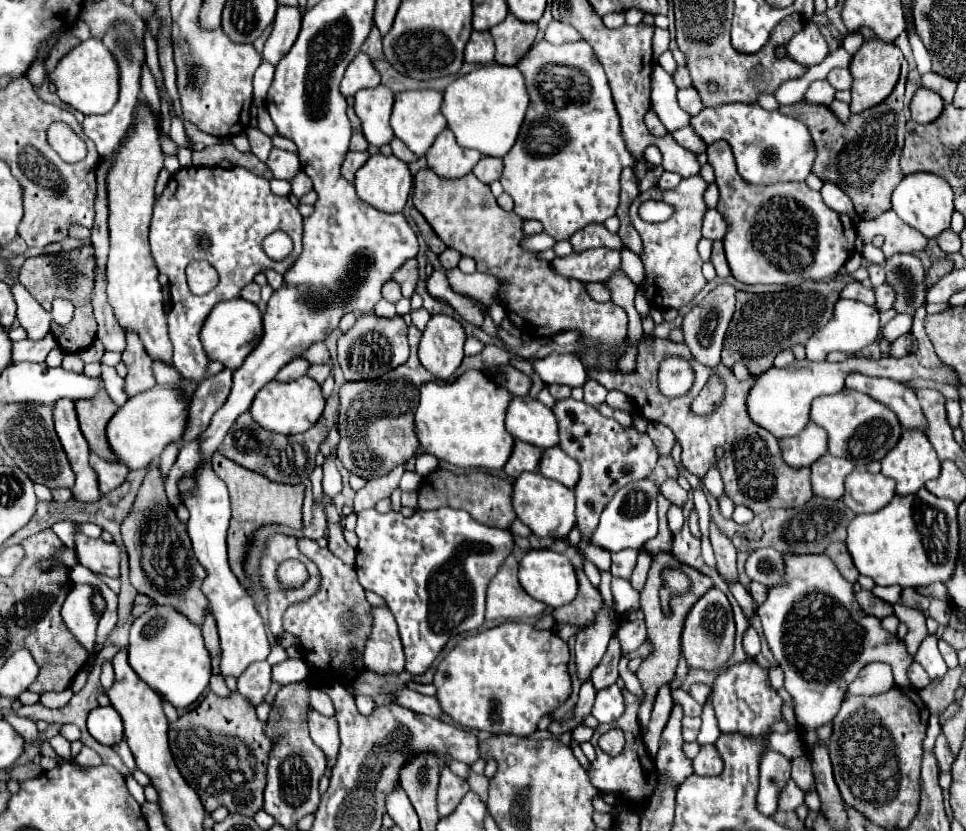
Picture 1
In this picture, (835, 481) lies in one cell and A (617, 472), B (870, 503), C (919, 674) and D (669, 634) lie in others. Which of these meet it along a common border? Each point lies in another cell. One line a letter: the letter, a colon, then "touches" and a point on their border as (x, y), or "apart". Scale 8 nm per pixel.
A: apart
B: touches (844, 482)
C: apart
D: apart

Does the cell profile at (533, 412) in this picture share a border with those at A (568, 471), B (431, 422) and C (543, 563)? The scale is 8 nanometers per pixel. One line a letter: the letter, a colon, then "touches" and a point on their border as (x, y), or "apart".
A: touches (550, 446)
B: touches (504, 420)
C: apart

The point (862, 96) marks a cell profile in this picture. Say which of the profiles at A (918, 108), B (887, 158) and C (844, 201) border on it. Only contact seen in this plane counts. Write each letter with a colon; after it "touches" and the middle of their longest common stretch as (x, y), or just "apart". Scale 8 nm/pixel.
A: apart
B: touches (877, 104)
C: apart

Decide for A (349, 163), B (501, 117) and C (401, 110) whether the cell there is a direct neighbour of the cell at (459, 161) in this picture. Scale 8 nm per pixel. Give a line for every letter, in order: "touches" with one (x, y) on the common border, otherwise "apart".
A: apart
B: touches (459, 144)
C: touches (433, 141)

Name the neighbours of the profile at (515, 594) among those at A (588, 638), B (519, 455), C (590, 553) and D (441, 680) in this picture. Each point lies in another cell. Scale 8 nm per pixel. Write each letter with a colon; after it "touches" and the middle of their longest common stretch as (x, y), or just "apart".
A: apart
B: apart
C: apart
D: touches (515, 621)

